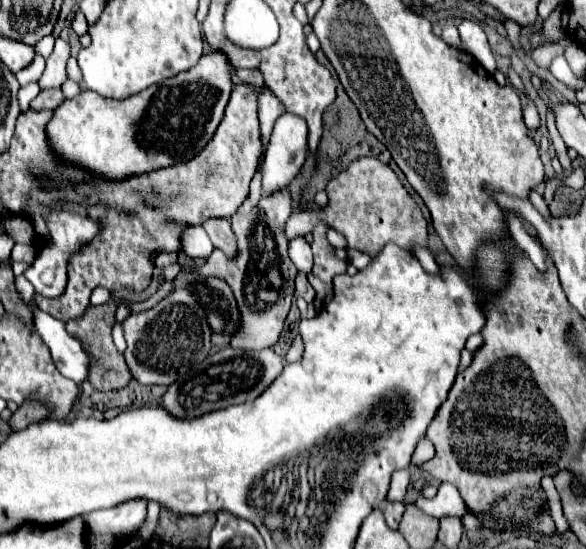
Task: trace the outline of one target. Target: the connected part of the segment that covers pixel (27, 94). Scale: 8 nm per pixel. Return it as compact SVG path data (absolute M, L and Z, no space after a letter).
M28 83L26 87L20 89L18 99L20 99L20 107L22 107L22 111L28 111L28 105L30 105L30 101L38 95L38 91L40 91L38 83Z

